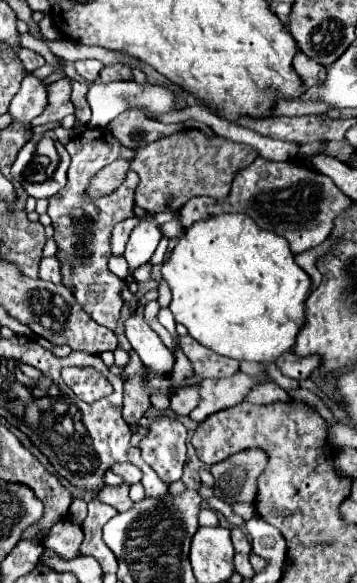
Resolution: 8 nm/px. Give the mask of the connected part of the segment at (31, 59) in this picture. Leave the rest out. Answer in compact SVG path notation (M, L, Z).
M18 50L18 58L22 60L26 72L34 72L34 70L40 68L42 64L46 64L46 60L44 60L40 54L32 52L32 50Z

